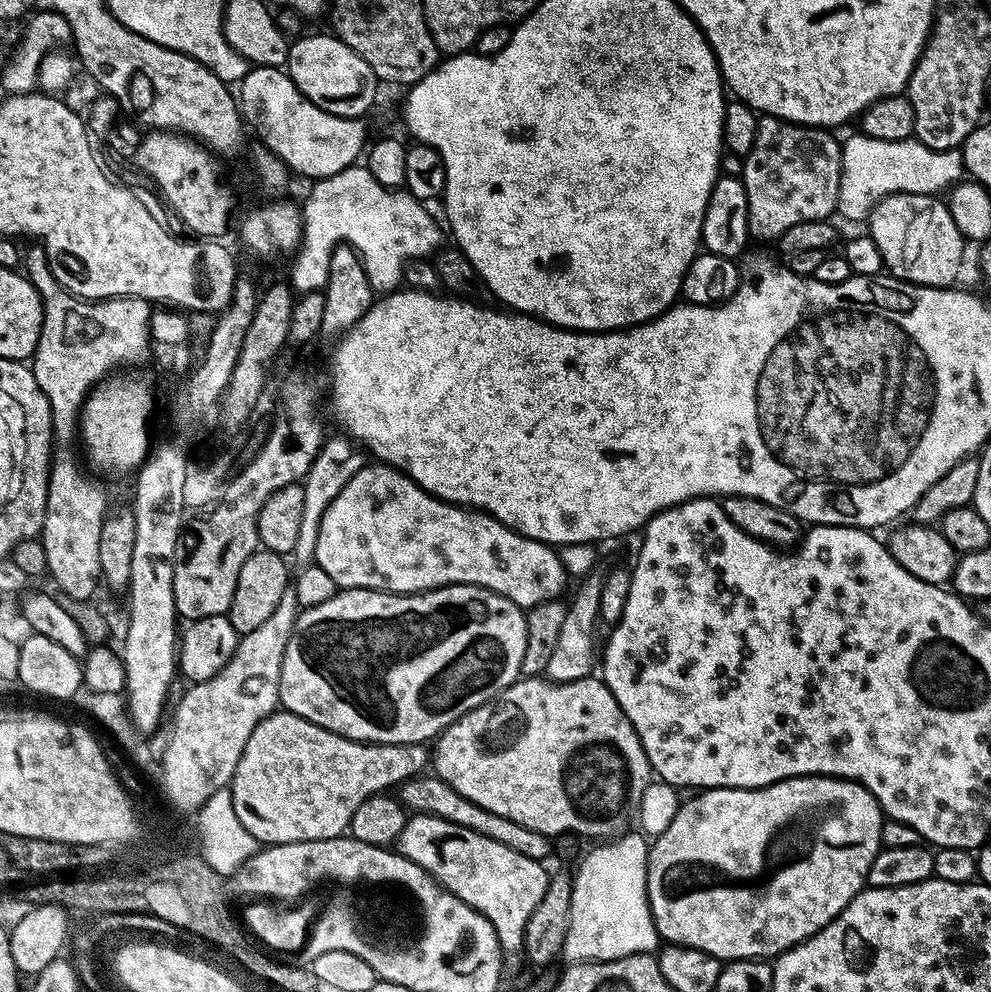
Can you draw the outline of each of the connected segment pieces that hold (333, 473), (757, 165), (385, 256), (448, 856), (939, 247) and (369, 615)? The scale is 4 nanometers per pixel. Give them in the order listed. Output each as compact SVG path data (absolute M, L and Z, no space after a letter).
M329 435L325 439L324 445L320 447L320 453L314 458L310 470L302 481L304 485L302 523L298 529L298 542L294 542L294 550L291 553L300 566L313 563L318 546L318 526L322 526L322 514L326 514L330 502L334 502L334 498L342 494L342 486L346 486L346 482L350 482L350 478L354 478L354 474L358 474L358 470L362 470L366 463L365 453L347 435L339 435Z
M761 115L753 148L743 157L742 179L748 199L748 235L753 241L775 241L798 222L828 220L840 203L842 144L826 128L805 128Z
M367 166L348 167L311 186L302 203L302 235L290 277L293 293L323 289L330 270L330 254L340 244L350 245L362 258L373 293L387 294L401 287L406 261L431 257L445 243L439 222L421 201L406 190L382 186Z
M412 814L407 817L405 828L398 839L401 856L410 858L426 870L447 892L452 892L494 926L505 957L519 957L524 951L524 931L534 906L542 902L550 872L534 858L526 858L509 846L494 842L466 826L443 820L442 817Z
M896 192L874 205L868 213L866 227L867 235L878 246L878 254L882 254L887 275L931 288L947 288L959 281L956 279L960 276L966 239L954 224L943 199Z
M451 584L445 588L433 588L427 592L411 594L397 594L374 588L337 590L330 602L305 608L297 615L290 638L286 642L286 654L280 667L280 704L283 711L298 714L339 736L363 740L365 744L424 744L435 741L459 716L465 716L479 704L485 704L487 700L498 695L503 688L509 688L511 684L516 683L520 676L522 654L526 650L525 615L525 609L504 596L473 584Z

